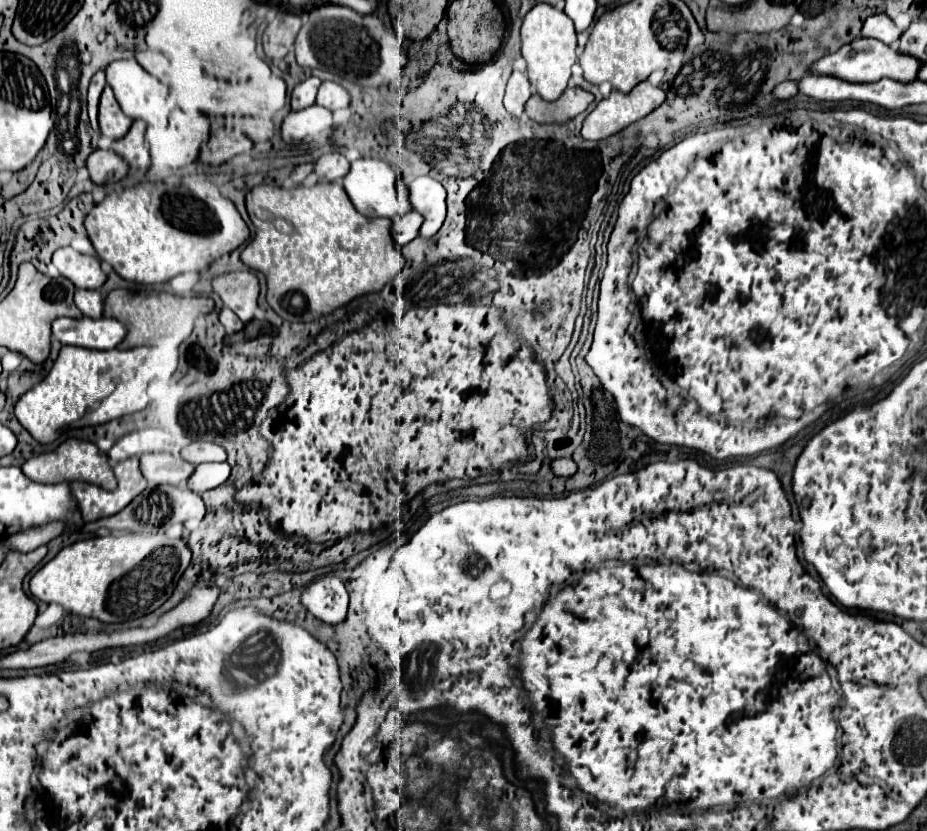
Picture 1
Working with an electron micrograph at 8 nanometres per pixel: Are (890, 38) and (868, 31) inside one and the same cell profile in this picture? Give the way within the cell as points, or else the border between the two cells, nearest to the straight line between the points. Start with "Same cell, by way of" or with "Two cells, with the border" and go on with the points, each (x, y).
Same cell, by way of (879, 35)

